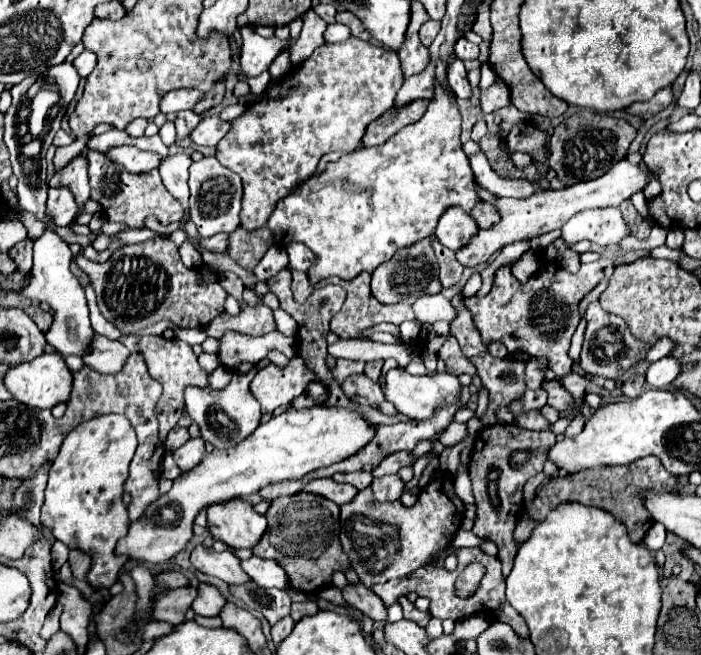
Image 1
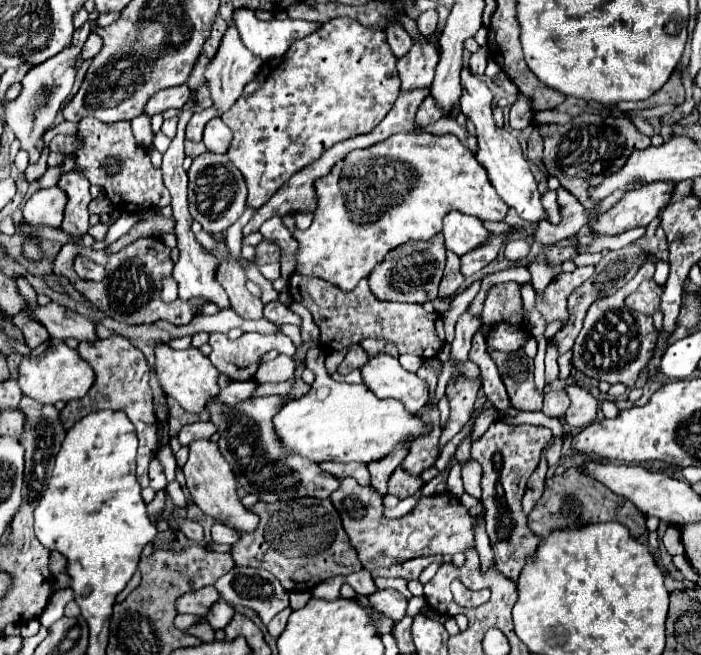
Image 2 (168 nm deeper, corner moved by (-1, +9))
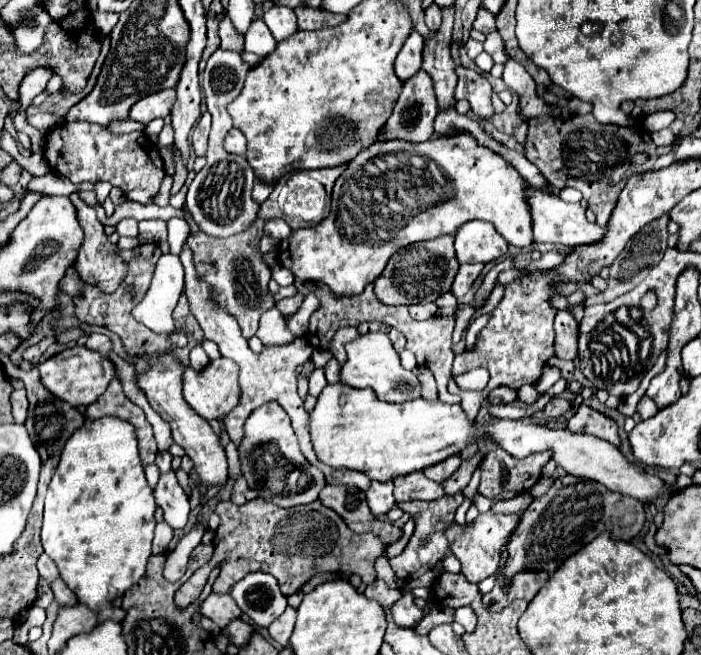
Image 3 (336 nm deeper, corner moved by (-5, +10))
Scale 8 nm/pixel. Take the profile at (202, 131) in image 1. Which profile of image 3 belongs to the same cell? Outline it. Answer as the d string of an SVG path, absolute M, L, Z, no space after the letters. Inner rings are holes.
M231 128L229 134L225 136L225 142L223 142L225 150L231 152L231 154L245 154L247 152L247 140L243 136L243 132L239 132L237 128Z

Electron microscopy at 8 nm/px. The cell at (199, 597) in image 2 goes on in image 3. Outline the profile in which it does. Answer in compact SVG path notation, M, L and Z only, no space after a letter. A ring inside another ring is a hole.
M211 594L207 602L203 602L201 610L203 610L203 616L211 618L219 628L227 628L229 622L243 616L241 608L229 594Z

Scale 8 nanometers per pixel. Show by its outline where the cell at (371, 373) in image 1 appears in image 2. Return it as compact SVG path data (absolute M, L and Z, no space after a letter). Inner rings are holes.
M363 339L361 341L361 347L367 351L369 357L379 355L379 353L389 353L389 355L397 357L397 349L391 347L391 343L383 343L381 339Z

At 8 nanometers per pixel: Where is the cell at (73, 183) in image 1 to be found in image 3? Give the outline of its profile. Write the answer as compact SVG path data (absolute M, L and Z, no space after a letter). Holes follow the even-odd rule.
M73 192L69 198L75 204L77 214L79 214L79 222L83 226L83 230L85 230L85 242L83 242L83 246L79 250L79 258L77 258L77 272L79 272L79 276L81 276L83 282L87 282L91 286L97 286L105 294L111 294L123 282L123 278L127 274L127 262L117 254L119 248L115 244L111 244L109 238L105 236L103 224L97 220L95 210L91 206L87 206L83 200L79 200L77 192Z

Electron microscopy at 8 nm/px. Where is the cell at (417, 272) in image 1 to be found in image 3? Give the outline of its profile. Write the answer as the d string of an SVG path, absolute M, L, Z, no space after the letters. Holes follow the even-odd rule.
M443 236L429 242L417 242L391 256L383 274L373 282L375 296L383 304L391 304L391 306L435 302L439 296L451 290L457 270L459 270L459 262L455 258L453 236Z

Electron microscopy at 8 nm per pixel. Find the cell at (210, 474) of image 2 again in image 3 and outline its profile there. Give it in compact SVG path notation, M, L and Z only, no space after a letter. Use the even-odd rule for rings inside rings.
M165 352L157 364L153 364L149 370L145 370L143 374L137 374L137 386L139 390L145 392L151 408L169 422L171 426L171 434L175 444L179 444L185 454L193 460L195 464L195 472L199 474L203 486L225 486L227 482L227 458L225 458L225 450L219 442L219 436L213 432L213 428L209 426L209 422L205 418L201 418L183 398L183 370L185 366L179 362L179 358L171 352Z

